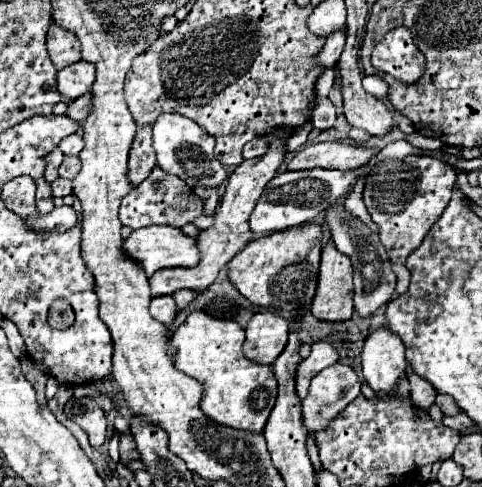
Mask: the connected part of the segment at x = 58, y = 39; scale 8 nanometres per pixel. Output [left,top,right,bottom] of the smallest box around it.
[46,24,80,70]

